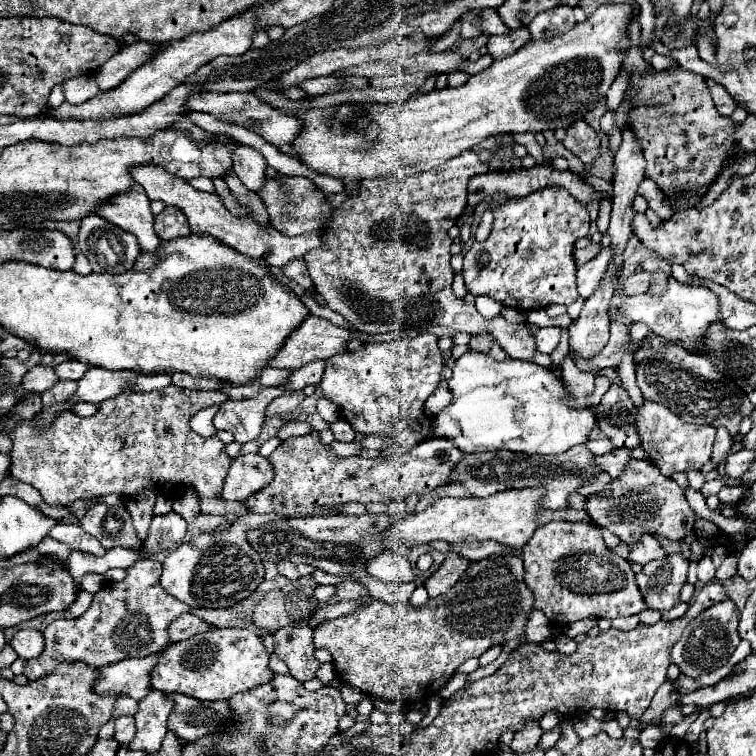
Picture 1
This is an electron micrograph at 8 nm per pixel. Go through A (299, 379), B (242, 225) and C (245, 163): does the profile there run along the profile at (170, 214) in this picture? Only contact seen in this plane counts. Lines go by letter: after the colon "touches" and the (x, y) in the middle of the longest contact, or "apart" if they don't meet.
A: apart
B: touches (184, 214)
C: apart

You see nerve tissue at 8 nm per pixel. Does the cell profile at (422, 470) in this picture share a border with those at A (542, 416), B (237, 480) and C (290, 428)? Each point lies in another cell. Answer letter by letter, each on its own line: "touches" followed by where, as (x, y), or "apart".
A: touches (453, 441)
B: touches (268, 483)
C: touches (297, 436)

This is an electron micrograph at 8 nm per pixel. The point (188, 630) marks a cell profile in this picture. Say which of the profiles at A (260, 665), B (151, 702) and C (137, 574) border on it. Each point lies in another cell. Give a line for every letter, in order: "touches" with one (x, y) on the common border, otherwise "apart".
A: touches (192, 636)
B: apart
C: touches (171, 622)

